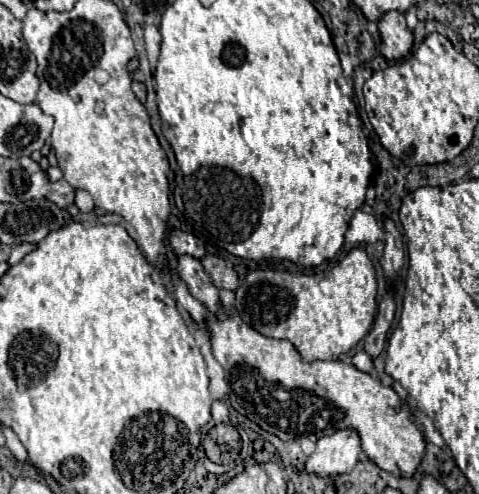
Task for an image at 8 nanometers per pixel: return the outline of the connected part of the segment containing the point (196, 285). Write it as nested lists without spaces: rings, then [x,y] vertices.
[[[184,254],[178,258],[178,276],[188,284],[190,294],[200,300],[202,304],[208,306],[212,314],[220,312],[220,298],[218,298],[218,288],[212,284],[210,276],[204,272],[200,260]]]

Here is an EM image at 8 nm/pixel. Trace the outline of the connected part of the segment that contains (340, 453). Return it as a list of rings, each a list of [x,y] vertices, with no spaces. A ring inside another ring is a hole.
[[[352,428],[338,430],[332,436],[324,436],[316,442],[314,454],[306,460],[306,470],[318,476],[334,478],[350,472],[360,460],[362,446],[360,436]]]

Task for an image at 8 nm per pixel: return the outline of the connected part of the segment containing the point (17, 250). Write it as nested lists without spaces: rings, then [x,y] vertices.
[[[18,244],[18,246],[14,246],[12,248],[12,252],[10,252],[10,258],[8,258],[8,264],[10,266],[14,266],[14,264],[18,264],[28,252],[32,252],[36,246],[34,244]]]

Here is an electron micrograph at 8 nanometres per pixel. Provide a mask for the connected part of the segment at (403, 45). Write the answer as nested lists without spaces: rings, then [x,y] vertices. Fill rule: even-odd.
[[[386,12],[378,20],[378,32],[374,34],[374,42],[380,54],[388,60],[402,60],[408,56],[414,36],[412,30],[406,26],[402,12]]]

